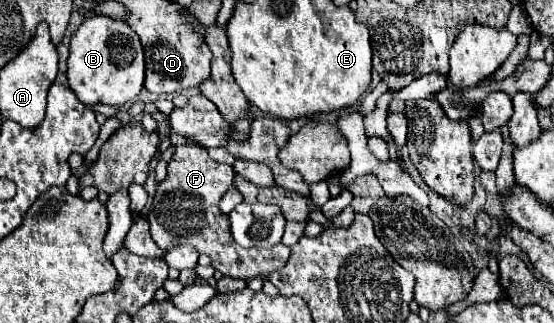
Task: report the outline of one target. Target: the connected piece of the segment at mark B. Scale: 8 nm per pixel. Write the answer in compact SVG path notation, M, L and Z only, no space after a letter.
M92 16L86 18L72 34L68 56L68 82L78 100L86 106L124 106L128 102L134 102L134 98L144 88L144 78L146 64L142 42L126 22L106 16Z

